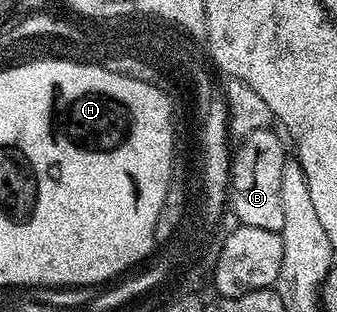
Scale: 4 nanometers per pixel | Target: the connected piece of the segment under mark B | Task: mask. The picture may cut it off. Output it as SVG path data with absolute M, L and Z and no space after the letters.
M271 127L254 130L254 134L243 137L239 141L240 149L237 152L235 149L231 157L230 212L237 216L240 224L258 226L258 230L280 232L282 230L282 170L286 153L284 153L285 141L283 139L280 141L272 131Z

